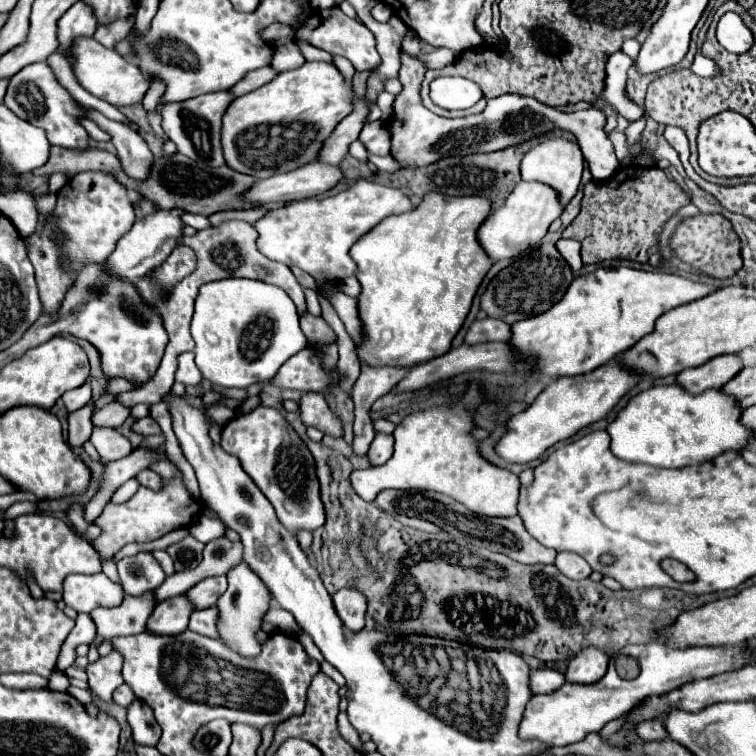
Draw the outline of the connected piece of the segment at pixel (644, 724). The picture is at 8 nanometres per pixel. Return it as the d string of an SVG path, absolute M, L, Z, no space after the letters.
M642 720L636 724L636 734L644 740L644 742L650 742L650 740L662 740L666 738L666 730L662 726L660 720Z

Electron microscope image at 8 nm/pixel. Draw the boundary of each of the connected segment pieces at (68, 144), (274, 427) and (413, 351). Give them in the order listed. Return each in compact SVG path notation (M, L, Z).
M46 62L30 64L28 68L20 70L12 76L8 84L8 92L4 96L4 104L22 120L28 120L34 126L42 126L48 132L48 140L54 146L70 148L70 150L84 150L88 148L88 132L80 124L86 118L86 108L78 104L66 88L62 88Z
M258 406L250 414L240 414L222 430L222 448L240 458L246 474L270 498L276 516L292 534L300 530L316 530L324 524L324 506L320 500L320 482L316 476L316 462L306 444L284 420L276 408Z
M430 192L422 198L420 206L416 206L412 212L406 214L398 214L398 216L388 216L386 220L382 220L376 228L372 228L368 234L364 234L350 250L350 256L354 258L354 262L358 264L358 280L362 284L362 294L358 296L358 310L360 310L360 318L364 322L364 344L358 350L360 360L364 360L370 366L416 366L422 364L426 360L432 360L444 352L450 350L450 342L456 336L456 332L462 328L470 306L472 306L472 298L480 286L480 282L484 280L486 272L492 268L492 260L488 260L488 254L484 252L484 248L480 248L480 242L476 240L476 232L478 232L478 224L482 224L488 216L492 214L492 200L484 200L482 196L444 196L440 192Z

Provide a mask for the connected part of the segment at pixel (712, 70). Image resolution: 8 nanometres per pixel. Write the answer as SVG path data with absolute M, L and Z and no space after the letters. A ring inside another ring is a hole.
M696 52L694 64L692 64L692 72L694 74L698 74L698 76L714 76L714 74L718 74L716 68L718 66L710 58L706 58L702 52Z

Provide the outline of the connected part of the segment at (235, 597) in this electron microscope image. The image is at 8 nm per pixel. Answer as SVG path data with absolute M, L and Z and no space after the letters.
M242 562L228 572L228 590L216 602L218 610L218 638L222 644L230 646L240 656L258 656L260 642L256 640L256 632L262 628L262 620L270 608L272 594L264 586L264 582Z

